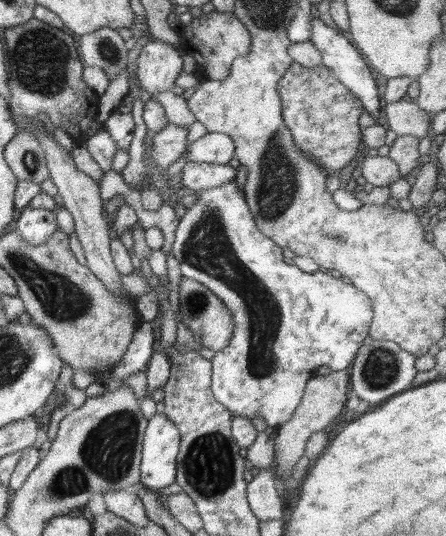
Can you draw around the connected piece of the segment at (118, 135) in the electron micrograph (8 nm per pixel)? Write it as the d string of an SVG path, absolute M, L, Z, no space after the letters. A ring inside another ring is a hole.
M127 95L103 123L117 150L128 152L132 143L135 123L131 110L134 104L132 96Z

